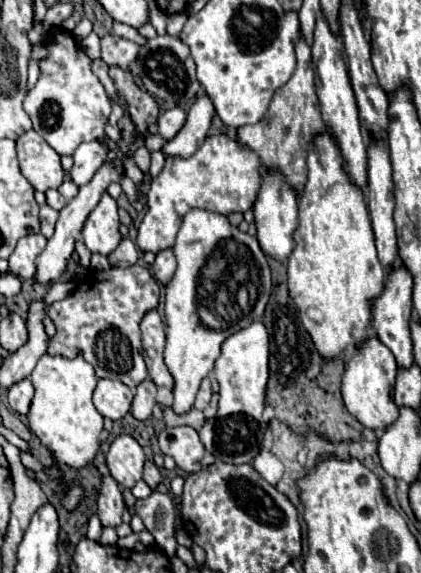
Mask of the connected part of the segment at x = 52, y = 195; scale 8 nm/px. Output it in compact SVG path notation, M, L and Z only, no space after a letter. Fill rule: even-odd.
M47 189L45 195L47 195L47 205L51 205L51 207L57 209L57 211L67 205L67 199L65 199L57 189Z

